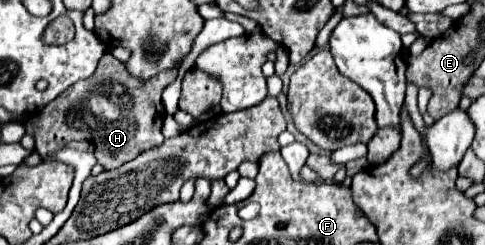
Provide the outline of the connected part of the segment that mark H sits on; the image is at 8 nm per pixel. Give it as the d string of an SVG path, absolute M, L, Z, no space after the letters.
M105 53L97 65L97 73L89 81L77 81L45 109L25 121L25 129L35 135L35 149L45 159L67 145L69 141L87 139L95 145L95 155L105 169L117 169L127 161L133 161L147 149L163 143L161 125L165 107L161 103L163 89L177 79L177 69L165 71L147 83L131 77L123 63Z

